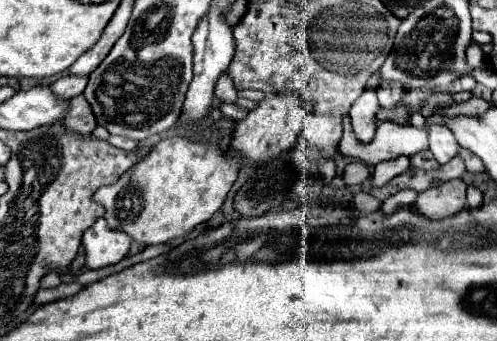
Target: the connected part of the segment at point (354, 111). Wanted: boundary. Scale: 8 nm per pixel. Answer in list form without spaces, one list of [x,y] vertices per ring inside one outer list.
[[[367,89],[351,107],[349,111],[349,117],[351,117],[351,123],[353,123],[353,131],[357,135],[357,139],[361,143],[369,143],[375,135],[375,129],[377,129],[377,115],[373,113],[373,103],[377,101],[377,89]]]

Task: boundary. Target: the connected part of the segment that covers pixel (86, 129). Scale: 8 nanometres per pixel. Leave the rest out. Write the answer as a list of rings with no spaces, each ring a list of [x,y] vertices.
[[[83,93],[73,99],[67,99],[67,113],[63,123],[67,123],[67,127],[73,127],[73,131],[79,131],[79,133],[91,133],[95,129],[97,123]]]

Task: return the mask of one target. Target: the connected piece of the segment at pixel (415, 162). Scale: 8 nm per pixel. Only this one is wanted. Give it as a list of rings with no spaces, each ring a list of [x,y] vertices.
[[[419,151],[419,153],[415,153],[411,157],[411,169],[425,169],[425,171],[429,171],[429,169],[437,169],[437,167],[439,167],[439,163],[433,159],[431,151]]]

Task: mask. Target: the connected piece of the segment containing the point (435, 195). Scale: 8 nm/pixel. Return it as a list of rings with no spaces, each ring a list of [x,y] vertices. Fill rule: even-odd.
[[[451,179],[443,181],[437,187],[429,187],[427,191],[419,193],[413,207],[431,219],[443,219],[449,215],[455,215],[465,207],[465,181],[463,179]]]

